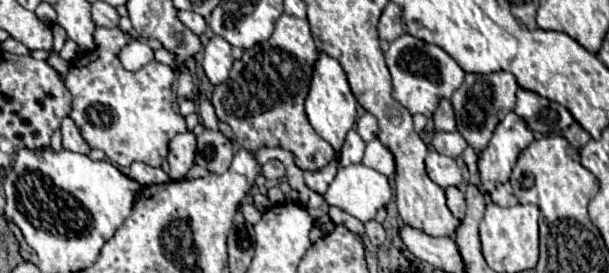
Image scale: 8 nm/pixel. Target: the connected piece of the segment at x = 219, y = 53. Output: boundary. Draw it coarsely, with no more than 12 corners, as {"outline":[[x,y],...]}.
{"outline":[[215,36],[205,46],[203,68],[213,86],[233,66],[231,44]]}

